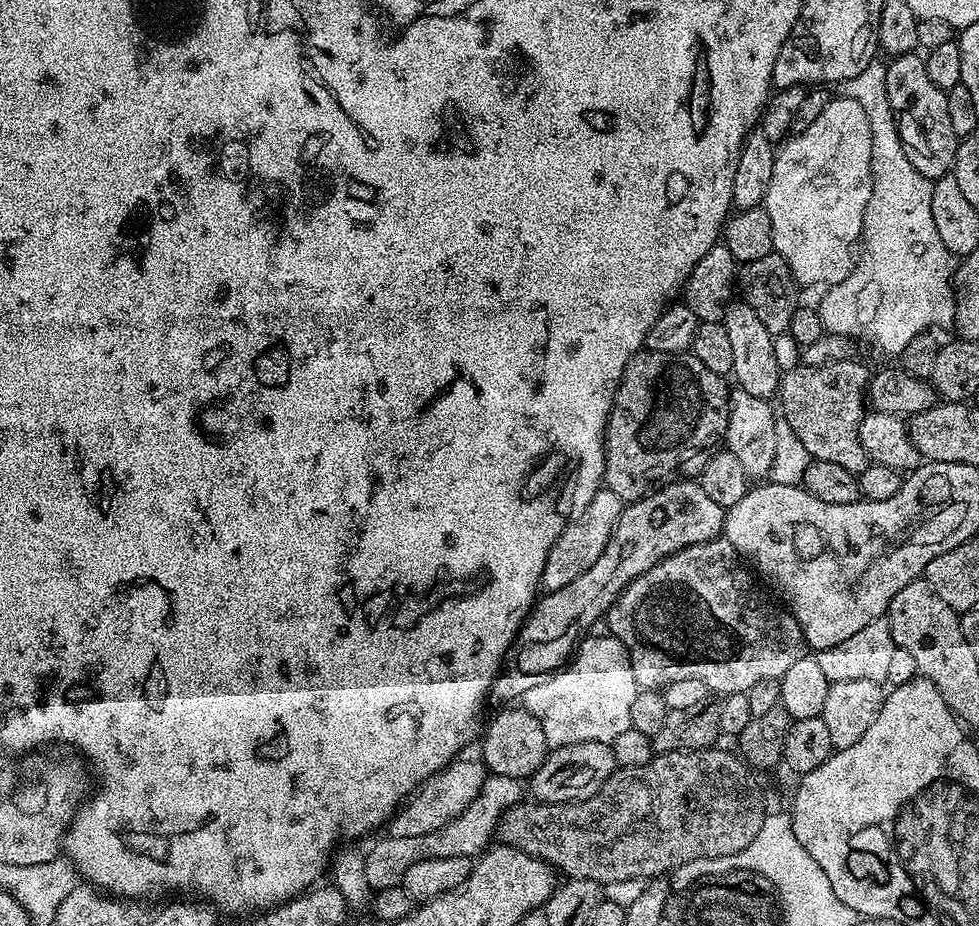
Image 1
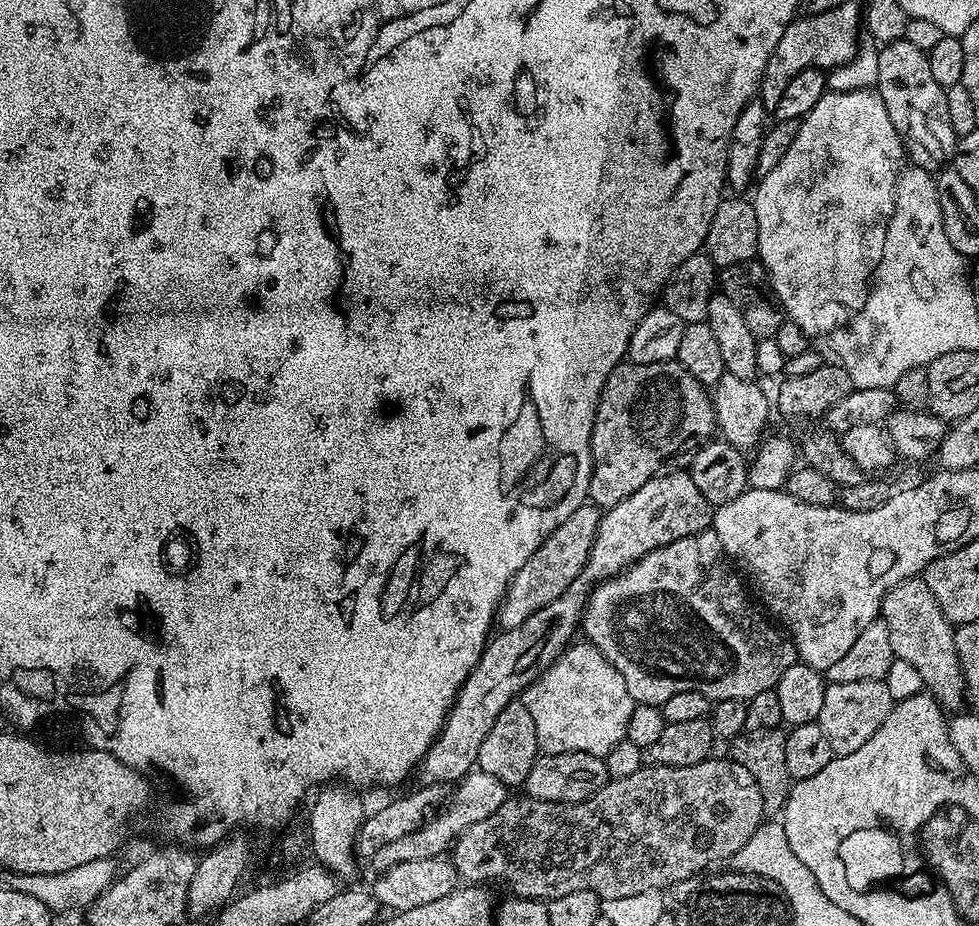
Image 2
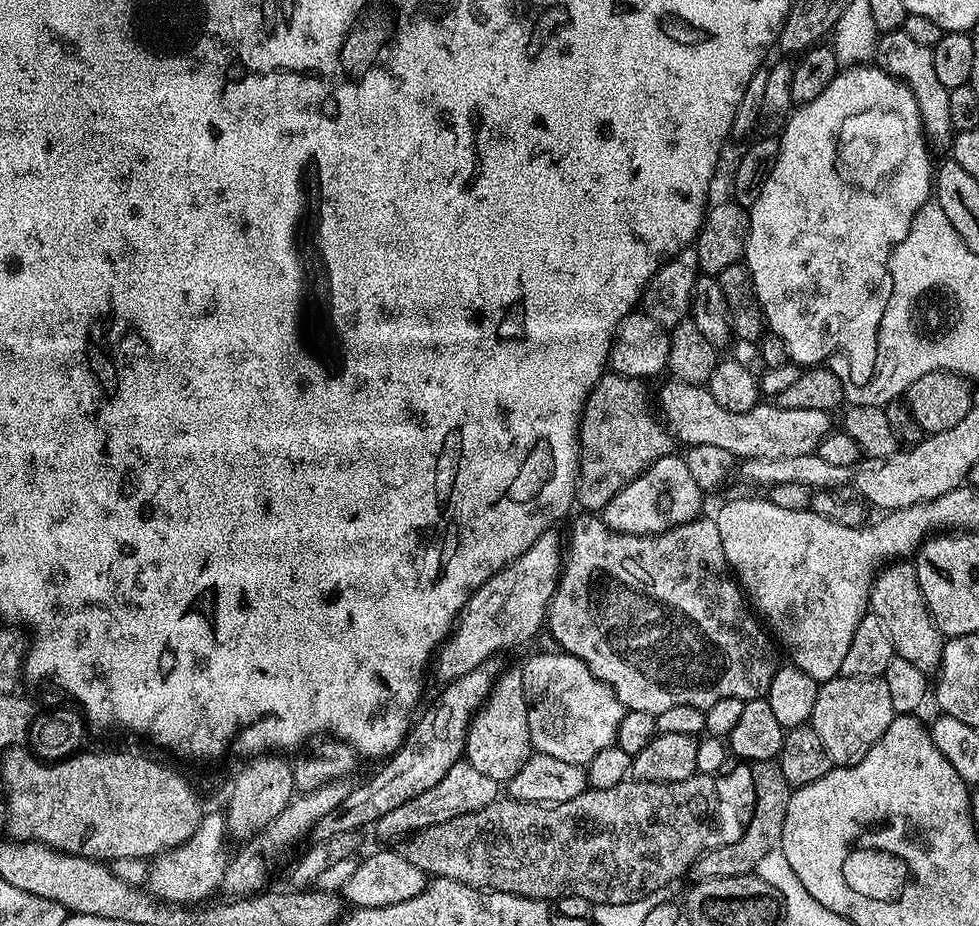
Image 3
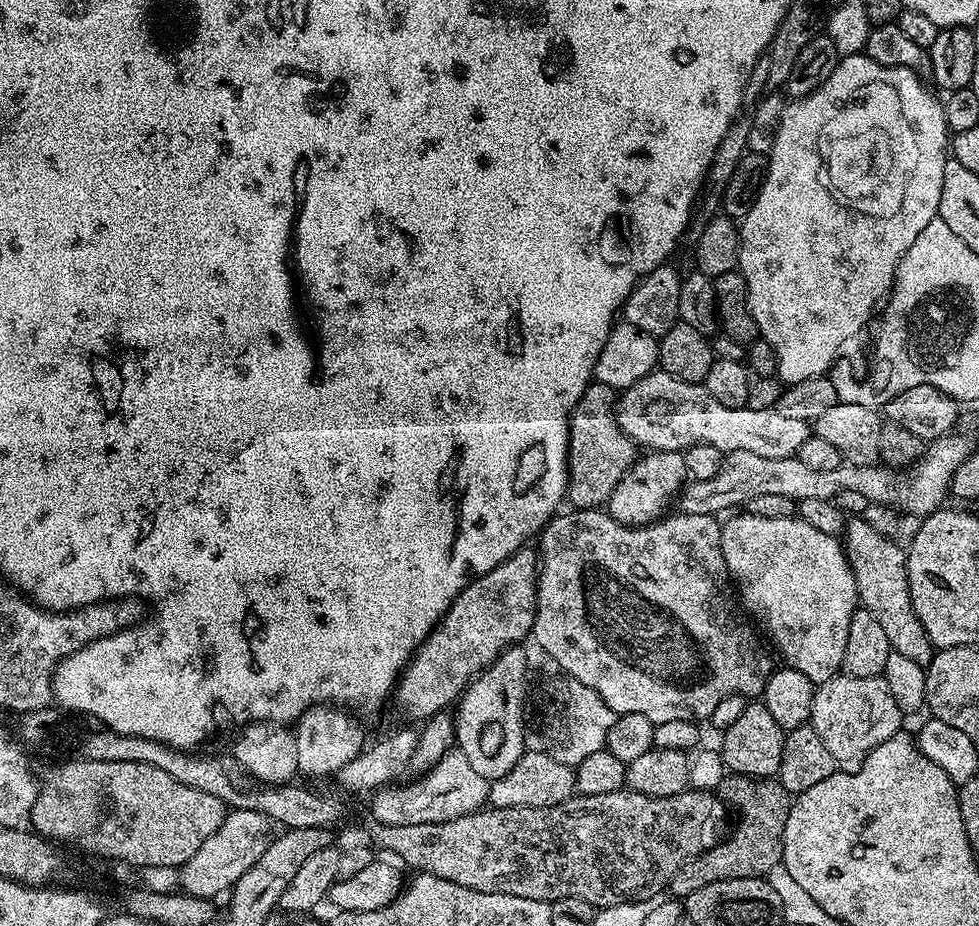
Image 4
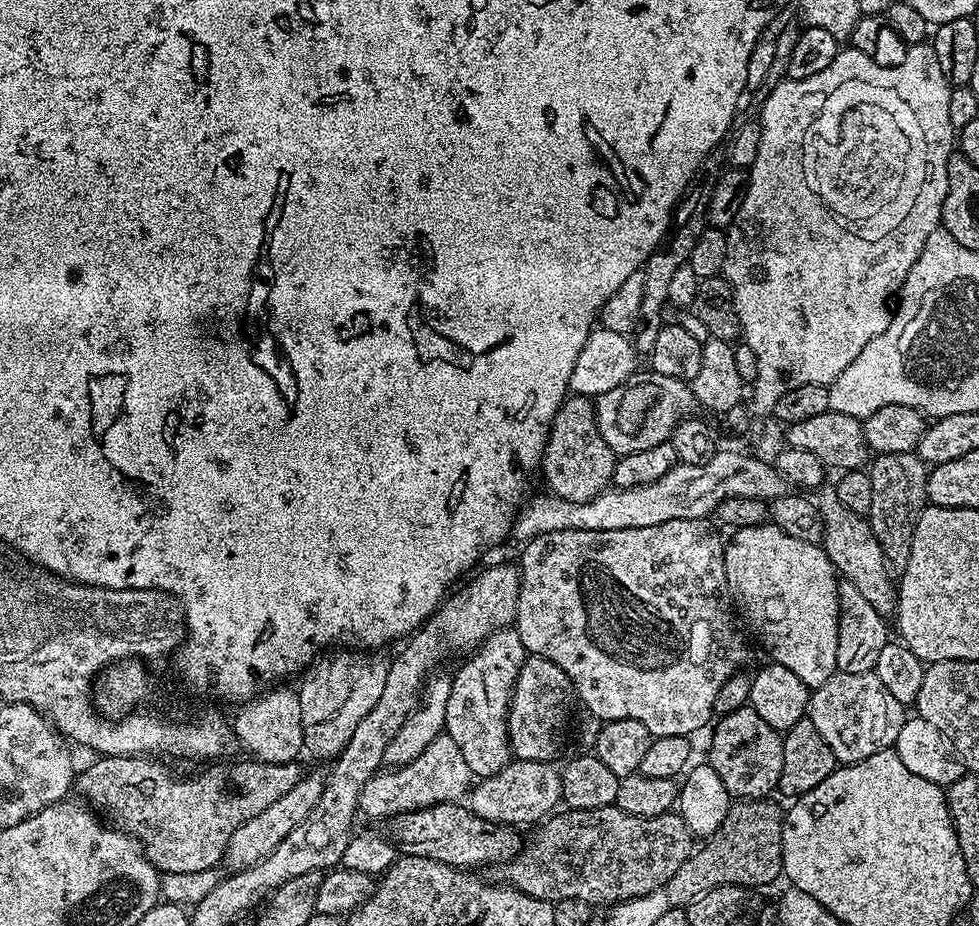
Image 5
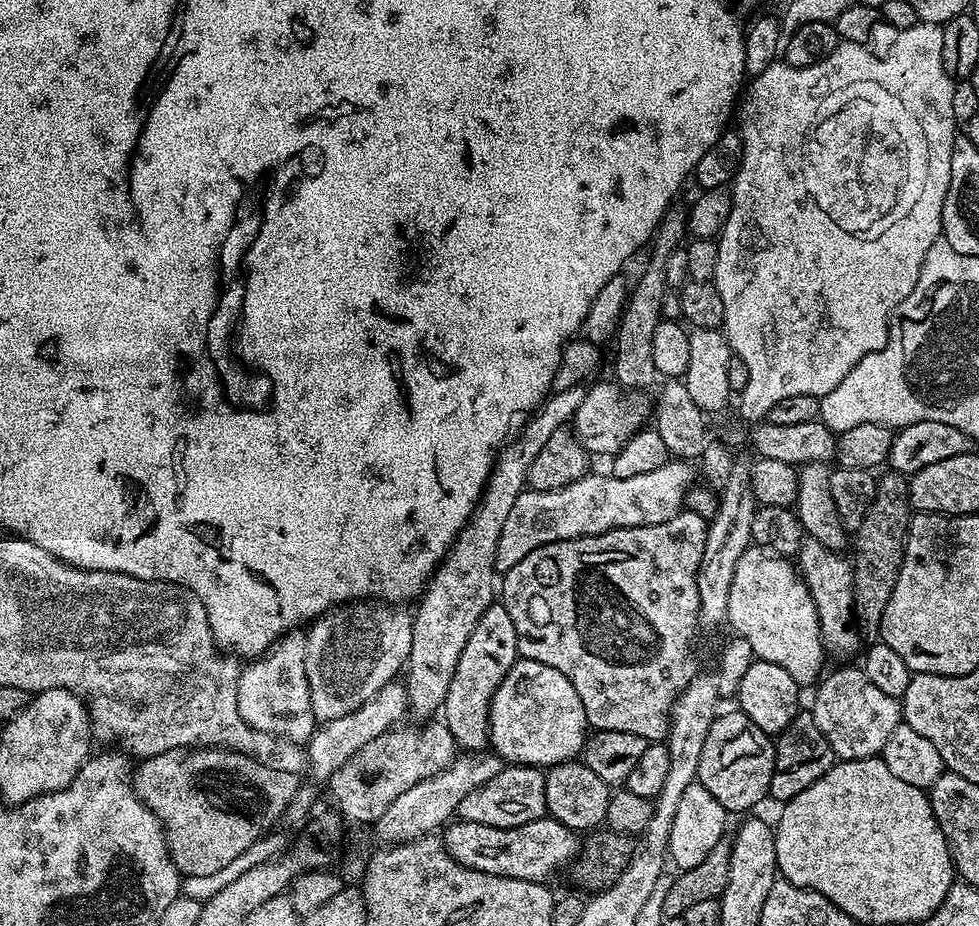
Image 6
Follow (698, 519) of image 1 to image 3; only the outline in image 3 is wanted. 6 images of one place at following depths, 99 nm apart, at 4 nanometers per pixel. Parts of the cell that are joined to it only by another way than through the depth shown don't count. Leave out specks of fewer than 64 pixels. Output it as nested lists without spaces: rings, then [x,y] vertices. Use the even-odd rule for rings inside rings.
[[[683,455],[663,456],[649,466],[634,482],[630,482],[602,509],[602,519],[613,532],[626,536],[657,536],[659,532],[668,532],[671,528],[682,526],[691,520],[701,519],[705,493],[700,491],[698,482],[690,474],[690,466]],[[495,659],[482,662],[470,670],[470,674],[462,674],[457,680],[449,680],[443,685],[440,697],[436,700],[436,709],[421,715],[415,721],[404,743],[398,751],[391,753],[390,759],[372,776],[369,784],[361,788],[353,787],[347,798],[326,818],[316,823],[314,836],[317,841],[323,842],[334,838],[343,832],[364,830],[364,827],[375,825],[378,818],[390,814],[390,810],[398,810],[410,798],[418,798],[418,794],[426,794],[430,786],[438,786],[442,778],[465,755],[468,742],[468,728],[472,725],[480,707],[488,700],[492,686],[498,679]],[[421,719],[421,720],[420,720]],[[392,760],[392,761],[391,761]]]

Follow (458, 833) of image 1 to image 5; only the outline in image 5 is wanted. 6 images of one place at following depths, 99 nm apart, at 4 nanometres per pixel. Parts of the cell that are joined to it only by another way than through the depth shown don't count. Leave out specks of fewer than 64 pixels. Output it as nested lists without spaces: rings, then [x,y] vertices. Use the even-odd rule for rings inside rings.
[[[442,734],[434,738],[434,742],[430,742],[430,746],[426,746],[426,750],[414,758],[414,762],[401,768],[381,770],[371,776],[366,786],[362,786],[358,808],[369,818],[388,817],[399,812],[428,808],[433,804],[459,801],[473,784],[474,777],[470,766],[466,766],[466,758],[462,758],[462,750],[458,750],[454,738]]]

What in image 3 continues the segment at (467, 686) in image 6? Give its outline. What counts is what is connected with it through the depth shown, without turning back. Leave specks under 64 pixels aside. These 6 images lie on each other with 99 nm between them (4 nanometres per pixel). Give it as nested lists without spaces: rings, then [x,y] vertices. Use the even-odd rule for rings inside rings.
[[[514,666],[493,684],[488,700],[472,720],[472,725],[468,728],[466,759],[470,766],[474,766],[474,770],[486,774],[486,778],[507,782],[514,778],[514,774],[518,774],[518,770],[522,770],[533,752],[526,697],[522,690],[522,674],[520,668]]]

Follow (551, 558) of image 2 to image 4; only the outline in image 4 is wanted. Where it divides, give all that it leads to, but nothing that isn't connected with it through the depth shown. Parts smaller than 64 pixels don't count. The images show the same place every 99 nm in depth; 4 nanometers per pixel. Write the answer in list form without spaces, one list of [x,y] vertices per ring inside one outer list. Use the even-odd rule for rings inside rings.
[[[525,546],[519,548],[514,555],[506,558],[506,562],[502,562],[498,566],[494,566],[494,570],[490,570],[484,576],[472,581],[460,597],[448,607],[447,612],[441,618],[440,623],[436,625],[436,631],[430,633],[425,640],[420,644],[420,649],[415,652],[411,660],[400,673],[400,679],[396,682],[396,691],[394,693],[394,701],[396,700],[396,708],[404,716],[409,716],[412,720],[420,720],[419,722],[427,721],[428,717],[438,714],[440,711],[447,709],[449,706],[455,705],[460,699],[460,693],[472,683],[473,679],[480,675],[484,669],[489,668],[492,663],[499,658],[500,653],[505,648],[510,648],[521,643],[523,636],[527,637],[532,631],[532,623],[534,622],[534,614],[536,613],[536,578],[538,575],[538,556],[535,551],[531,552],[531,547]]]

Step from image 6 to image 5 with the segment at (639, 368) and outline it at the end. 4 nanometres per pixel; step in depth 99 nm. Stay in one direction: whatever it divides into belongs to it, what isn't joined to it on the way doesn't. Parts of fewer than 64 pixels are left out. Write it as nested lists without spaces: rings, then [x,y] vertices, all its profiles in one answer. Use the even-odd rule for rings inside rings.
[[[716,154],[707,156],[700,163],[694,178],[690,178],[688,191],[684,193],[682,202],[677,204],[672,212],[672,222],[668,235],[664,237],[661,244],[652,251],[648,261],[644,263],[642,271],[644,273],[644,281],[646,282],[646,290],[642,298],[639,319],[639,323],[642,326],[637,327],[634,332],[634,343],[637,353],[650,354],[654,350],[654,341],[658,339],[658,330],[660,325],[665,323],[666,320],[664,308],[666,309],[668,304],[670,281],[674,279],[676,271],[685,268],[690,254],[694,250],[694,242],[698,242],[698,238],[704,233],[708,224],[707,205],[710,202],[710,194],[714,190],[714,186],[718,182],[722,171],[722,160],[721,157],[719,160],[718,156]]]

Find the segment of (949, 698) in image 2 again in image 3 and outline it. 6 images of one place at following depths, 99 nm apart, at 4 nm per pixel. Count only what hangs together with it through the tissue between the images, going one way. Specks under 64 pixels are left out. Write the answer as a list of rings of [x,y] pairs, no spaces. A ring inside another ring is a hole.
[[[892,562],[877,575],[872,581],[870,610],[878,614],[878,618],[882,618],[896,655],[927,674],[935,673],[939,669],[945,637],[940,635],[938,626],[932,621],[926,602],[922,598],[915,563]]]

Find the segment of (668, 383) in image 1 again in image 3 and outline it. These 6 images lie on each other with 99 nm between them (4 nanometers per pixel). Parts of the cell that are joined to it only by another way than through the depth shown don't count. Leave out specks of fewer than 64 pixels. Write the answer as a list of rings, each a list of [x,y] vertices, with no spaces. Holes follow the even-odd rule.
[[[605,374],[594,386],[580,415],[580,475],[576,500],[581,509],[599,513],[614,494],[638,478],[658,458],[673,455],[668,436],[652,413],[652,400],[643,379]]]

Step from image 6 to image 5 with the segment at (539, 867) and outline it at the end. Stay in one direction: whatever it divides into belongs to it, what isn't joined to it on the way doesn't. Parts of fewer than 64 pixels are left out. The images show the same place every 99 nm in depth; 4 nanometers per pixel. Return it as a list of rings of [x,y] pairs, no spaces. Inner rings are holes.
[[[455,801],[375,819],[372,830],[395,845],[401,855],[429,857],[461,870],[475,869],[475,864],[501,865],[511,860],[522,847],[515,827],[486,822],[475,816],[467,805]]]

